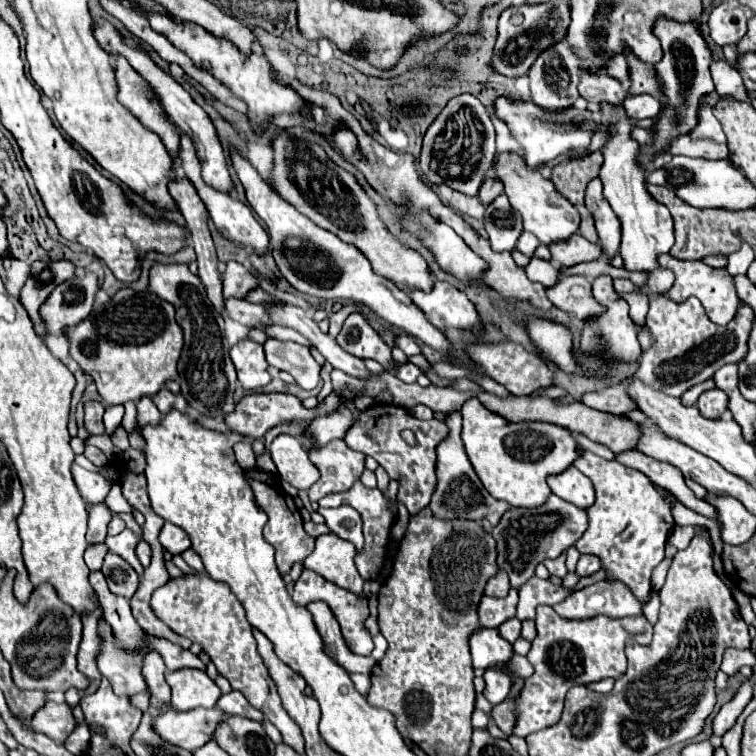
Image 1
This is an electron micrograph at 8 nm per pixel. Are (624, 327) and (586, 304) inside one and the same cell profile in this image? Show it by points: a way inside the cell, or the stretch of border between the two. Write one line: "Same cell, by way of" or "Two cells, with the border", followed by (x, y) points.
Two cells, with the border (583, 323), (592, 319), (597, 319), (599, 316), (601, 316), (601, 314), (604, 314), (606, 310), (605, 305), (602, 305), (593, 294), (592, 281)

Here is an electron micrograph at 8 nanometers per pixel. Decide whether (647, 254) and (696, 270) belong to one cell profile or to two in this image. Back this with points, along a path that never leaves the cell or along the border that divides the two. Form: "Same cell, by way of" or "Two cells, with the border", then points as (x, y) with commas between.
Two cells, with the border (668, 294), (675, 283), (675, 273), (668, 268), (662, 267), (659, 264), (658, 257), (664, 255), (664, 253), (670, 253)

